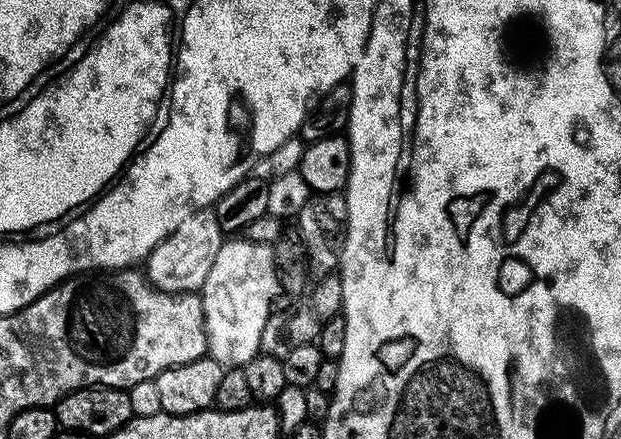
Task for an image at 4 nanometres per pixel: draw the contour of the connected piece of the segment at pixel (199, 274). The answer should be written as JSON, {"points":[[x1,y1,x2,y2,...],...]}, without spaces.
{"points":[[203,208,185,218,185,222,177,226,172,236,166,236,147,255,145,275,151,281,151,287,160,288,162,292,198,293,205,278,209,278,209,270,213,270,213,262,224,243,225,234,217,222,214,211,211,208]]}

